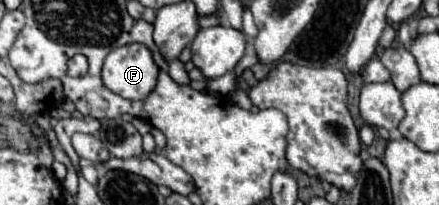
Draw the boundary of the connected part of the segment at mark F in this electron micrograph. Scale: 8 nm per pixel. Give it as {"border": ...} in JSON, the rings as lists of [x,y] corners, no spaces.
{"border":[[[131,42],[109,52],[101,78],[111,92],[127,100],[141,100],[147,98],[157,84],[157,64],[147,46]]]}

